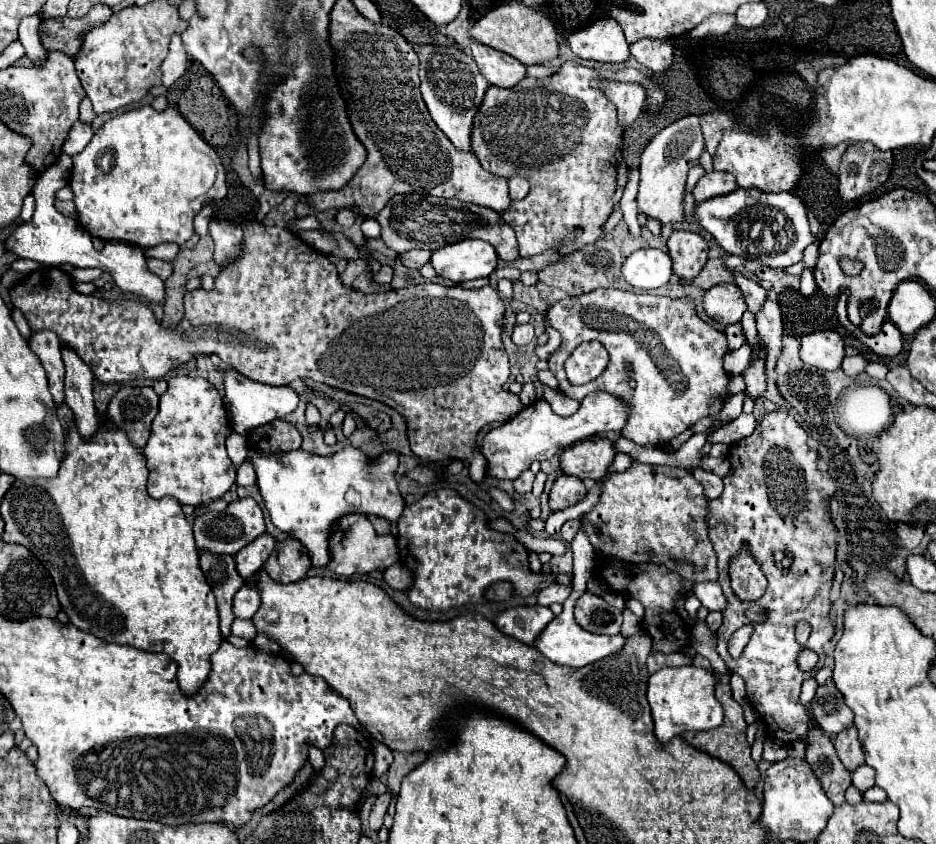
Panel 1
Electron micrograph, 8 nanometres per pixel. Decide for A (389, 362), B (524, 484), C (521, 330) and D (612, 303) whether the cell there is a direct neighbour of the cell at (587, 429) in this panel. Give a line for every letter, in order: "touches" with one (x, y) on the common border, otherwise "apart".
A: touches (486, 462)
B: touches (520, 474)
C: apart
D: touches (617, 396)

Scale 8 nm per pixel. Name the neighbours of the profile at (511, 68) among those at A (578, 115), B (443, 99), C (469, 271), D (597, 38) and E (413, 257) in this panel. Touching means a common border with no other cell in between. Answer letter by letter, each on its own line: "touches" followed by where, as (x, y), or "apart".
A: touches (507, 87)
B: touches (477, 67)
C: apart
D: apart
E: apart

